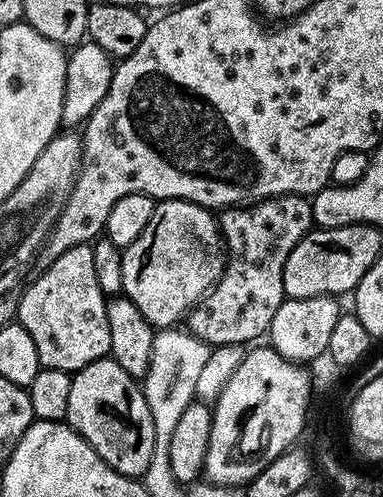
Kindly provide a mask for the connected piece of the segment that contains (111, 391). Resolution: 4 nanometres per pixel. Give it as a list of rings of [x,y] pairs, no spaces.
[[[110,356],[103,357],[100,361],[94,361],[86,365],[84,369],[78,370],[72,376],[73,387],[69,391],[69,411],[67,412],[66,424],[81,434],[86,441],[121,475],[126,477],[142,478],[149,467],[154,451],[154,429],[153,418],[149,413],[149,405],[140,382],[131,377]]]

